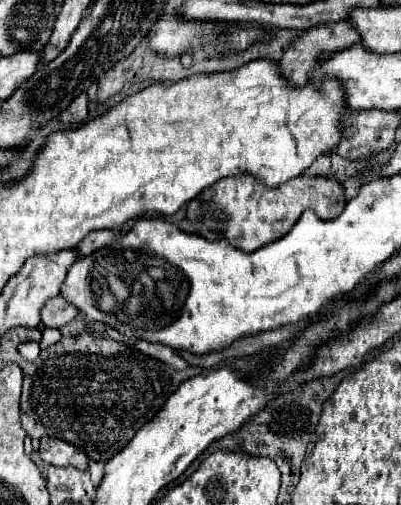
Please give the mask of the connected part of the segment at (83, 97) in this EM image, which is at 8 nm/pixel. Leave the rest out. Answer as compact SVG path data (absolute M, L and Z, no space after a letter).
M81 93L61 115L59 121L61 123L85 123L87 121L87 113L89 113L89 97L87 93Z

